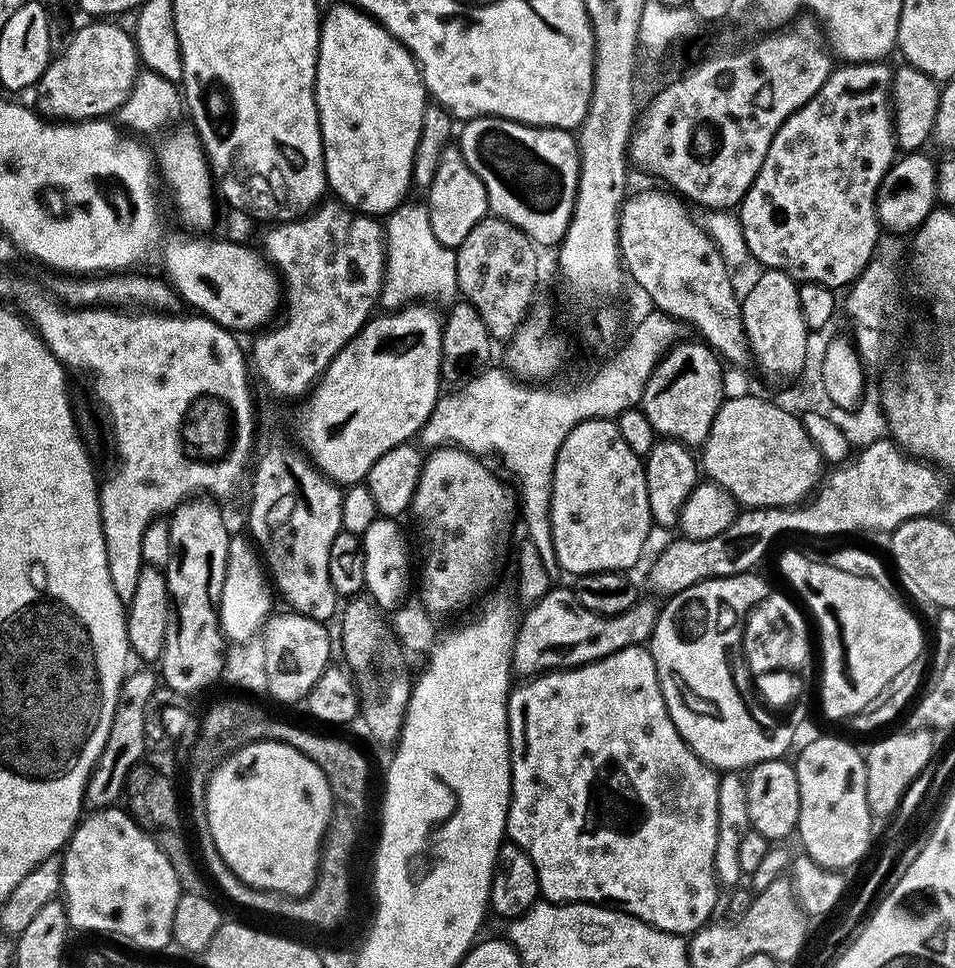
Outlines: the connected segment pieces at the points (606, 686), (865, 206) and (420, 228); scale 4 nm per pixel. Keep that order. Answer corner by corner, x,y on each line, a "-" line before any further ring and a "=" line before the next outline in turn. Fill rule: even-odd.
632,644
628,648
618,650
593,664
584,664
580,668
566,668
553,670
529,679
521,688
513,687
508,698
508,745
512,751
512,801
508,807
507,839
528,855
530,862
534,862
534,870
538,874
541,897
549,904
599,904
609,908
626,912
630,916
637,916
642,922
654,926
663,932
673,932
676,936
687,937
689,934
700,931
705,924
713,919
712,911
716,908
716,887
718,881
714,870
714,846
718,846
718,786
720,785
717,773
705,764
686,741
678,734
670,714
666,710
666,702
662,698
662,690
658,682
658,674
654,666
654,658
647,647
=
844,62
833,67
832,73
828,75
822,86
822,90
818,90
818,94
814,94
814,98
810,98
810,102
806,102
794,114
790,114
790,118
786,118
786,122
782,122
778,134
774,134
774,142
770,142
770,150
766,150
762,170
758,170
752,189
744,195
743,200
738,205
740,235
744,236
745,245
749,247
750,254
765,269
784,271
797,282
821,284
823,288
840,290
857,280
865,268
873,263
875,256
872,255
876,252
876,239
882,236
881,224
877,220
876,200
880,184
883,182
885,174
891,170
898,156
898,145
890,111
892,73
893,69
887,68
884,62
=
405,202
393,212
389,212
386,217
384,286
380,290
379,303
385,304
385,309
399,310
413,302
452,302
457,296
456,253
438,242
434,235
434,226
430,226
427,203

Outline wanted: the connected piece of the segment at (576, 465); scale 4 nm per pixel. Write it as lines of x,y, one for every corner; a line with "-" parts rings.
601,418
599,420
584,420
562,442
558,450
558,458
554,466
554,482
552,483
552,537
554,538
554,554
558,558
561,569
565,573
573,572
573,577
594,575
596,572
624,572
630,570
640,560
644,552
644,543
648,540
648,531
653,531
652,515
650,514
650,498
646,494
646,474
644,473
644,460
626,442
624,435
620,433
619,423
612,418

